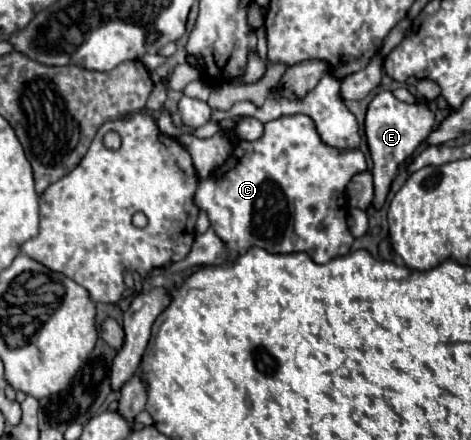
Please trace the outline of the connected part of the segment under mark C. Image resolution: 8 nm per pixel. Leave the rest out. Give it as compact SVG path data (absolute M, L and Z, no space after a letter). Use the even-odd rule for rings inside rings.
M297 114L297 116L283 116L283 118L277 118L277 120L265 124L265 134L263 134L261 140L237 144L235 150L233 150L233 154L231 154L231 158L229 158L215 174L211 174L209 178L205 178L205 180L199 182L199 188L197 188L197 194L195 194L195 204L197 204L201 210L205 210L205 212L209 214L209 222L211 222L215 234L217 234L217 236L223 240L223 244L227 246L227 262L233 262L235 258L243 256L249 248L259 246L259 248L263 248L263 250L267 250L267 252L271 252L271 254L305 252L305 254L309 254L309 258L311 258L313 262L323 264L323 262L329 262L331 258L341 258L343 254L349 254L349 248L351 248L351 244L353 244L353 236L351 236L349 226L347 226L347 210L345 210L345 208L347 208L347 198L345 198L345 188L347 188L347 184L351 182L351 178L353 178L355 174L361 174L361 172L367 172L367 170L369 170L369 168L367 168L367 160L365 160L365 156L363 156L361 150L339 152L339 150L335 150L335 148L323 144L321 138L319 138L319 134L315 132L315 126L313 126L313 122L311 122L309 116L303 116L303 114Z

